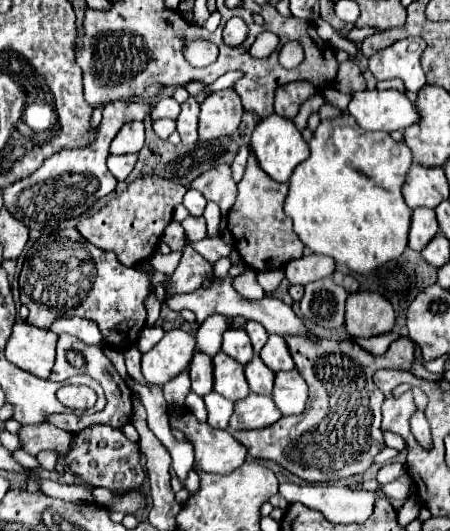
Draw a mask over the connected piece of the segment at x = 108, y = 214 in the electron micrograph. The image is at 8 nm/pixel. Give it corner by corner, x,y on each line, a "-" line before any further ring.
145,175
129,183
129,187
111,199
101,211
85,217
77,223
77,231
95,247
105,251
115,251
119,261
127,267
149,259
157,251
161,233
173,219
175,207
181,203
187,187
165,179
161,175

